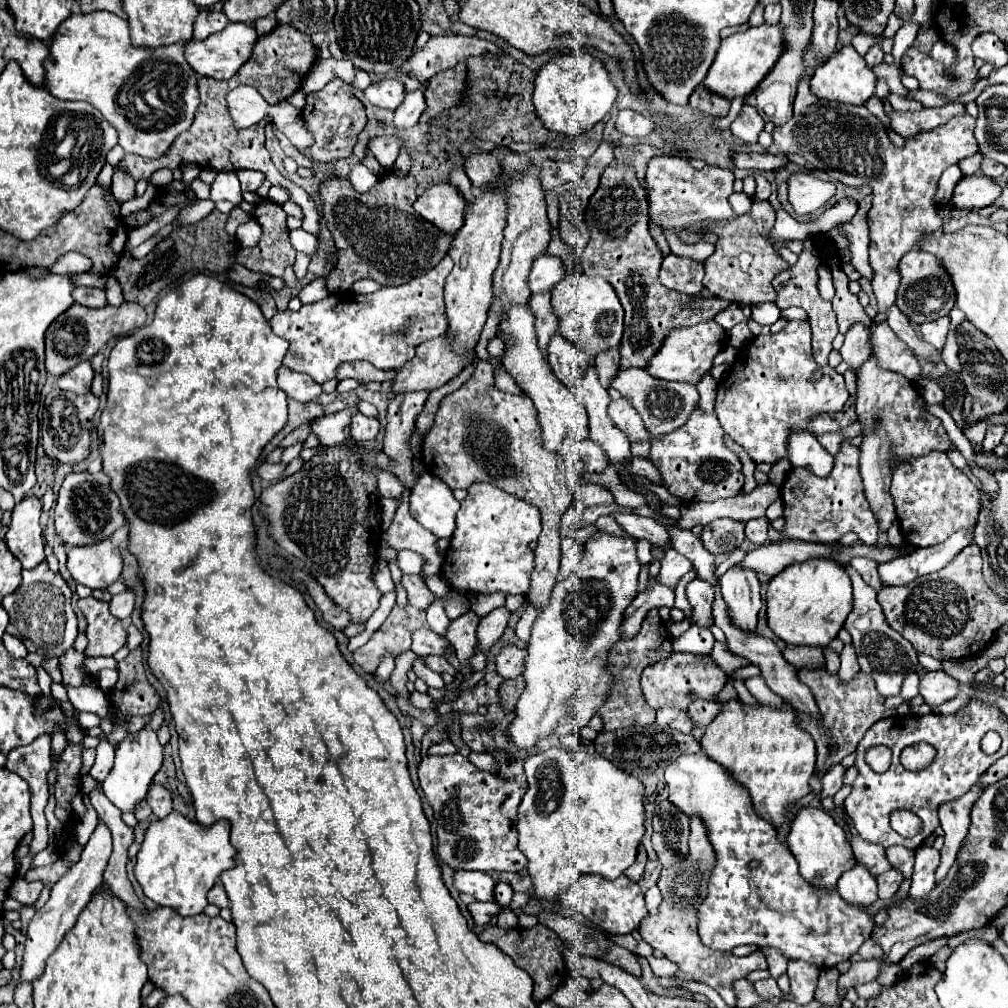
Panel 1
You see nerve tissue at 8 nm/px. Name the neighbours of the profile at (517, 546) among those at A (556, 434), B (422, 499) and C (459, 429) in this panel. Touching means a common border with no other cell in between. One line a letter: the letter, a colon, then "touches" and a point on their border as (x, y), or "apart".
A: apart
B: touches (455, 519)
C: touches (517, 497)

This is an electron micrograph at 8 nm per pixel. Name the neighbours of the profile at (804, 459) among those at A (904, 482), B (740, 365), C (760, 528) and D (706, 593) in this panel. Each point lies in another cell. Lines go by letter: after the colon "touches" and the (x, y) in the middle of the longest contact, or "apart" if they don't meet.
A: apart
B: touches (788, 437)
C: apart
D: apart

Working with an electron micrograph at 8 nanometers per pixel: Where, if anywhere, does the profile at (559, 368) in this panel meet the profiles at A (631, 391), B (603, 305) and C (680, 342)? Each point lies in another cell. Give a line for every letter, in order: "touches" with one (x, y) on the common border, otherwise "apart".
A: apart
B: touches (569, 341)
C: apart

